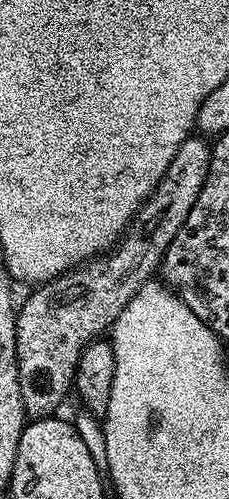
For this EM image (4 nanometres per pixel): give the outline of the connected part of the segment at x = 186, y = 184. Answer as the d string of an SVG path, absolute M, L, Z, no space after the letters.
M205 136L186 137L184 143L180 143L176 155L172 155L172 163L168 163L168 171L162 176L160 183L150 194L150 198L134 212L134 218L127 223L117 245L101 259L84 261L54 280L37 286L27 295L26 302L23 305L21 302L17 306L16 351L20 371L20 392L24 394L24 407L27 414L50 415L57 410L54 408L65 399L66 392L68 394L71 392L80 351L84 351L88 342L101 338L113 326L120 311L128 307L132 295L136 295L136 291L140 291L140 287L144 287L147 281L159 272L162 257L168 251L168 243L176 239L176 231L184 227L184 219L188 219L188 211L192 211L196 199L200 199L200 187L204 187L204 179L208 179L211 148L211 142Z

